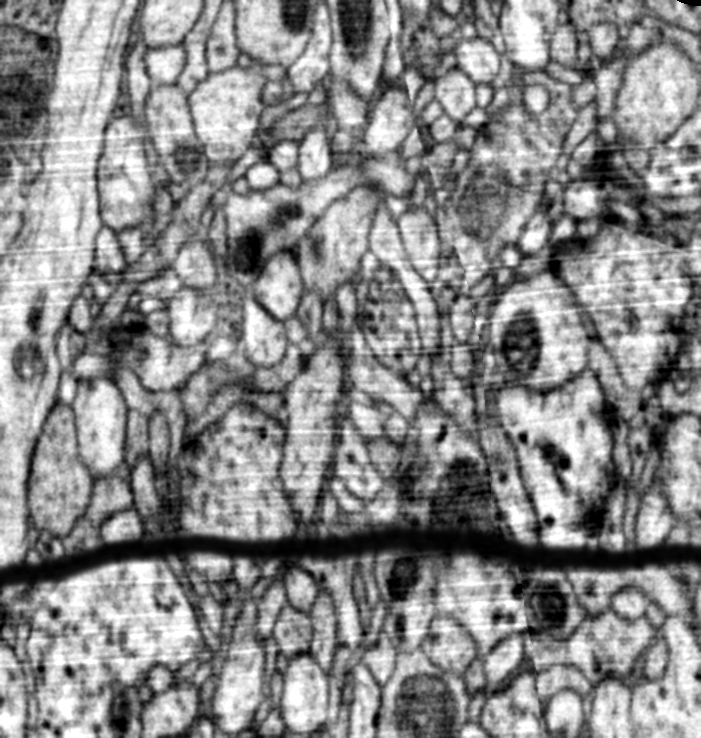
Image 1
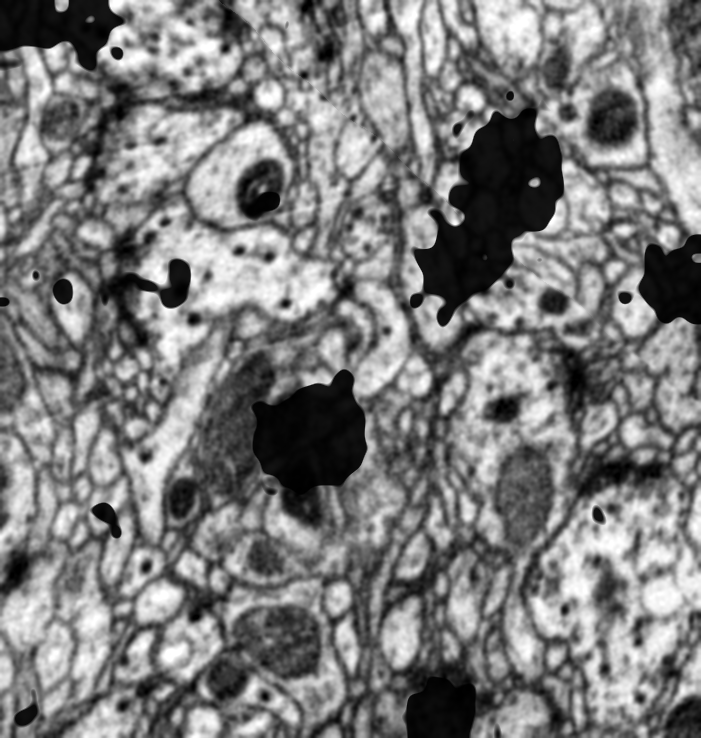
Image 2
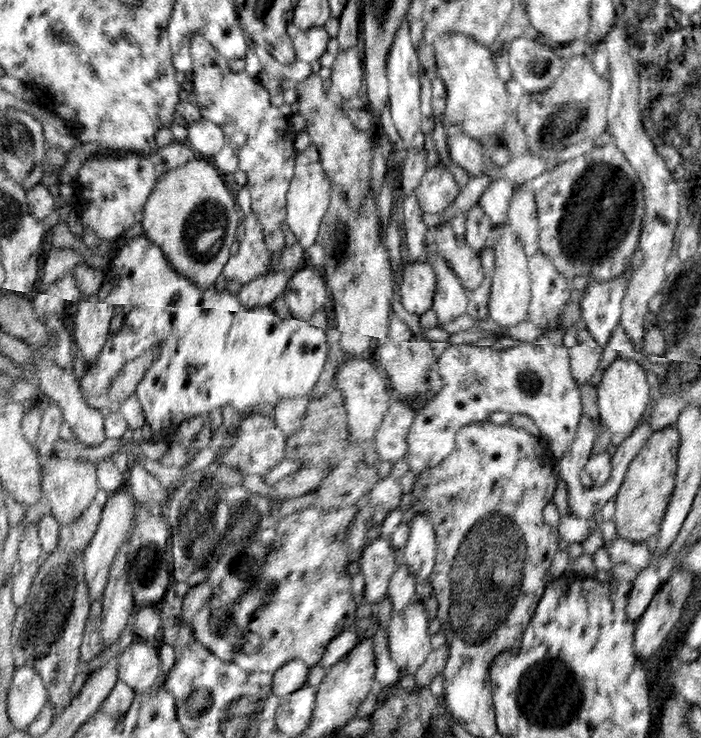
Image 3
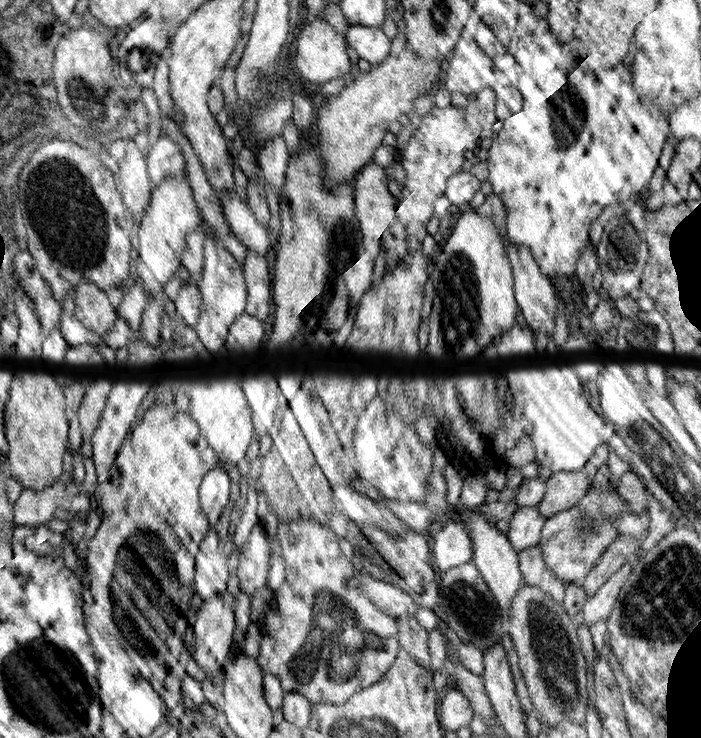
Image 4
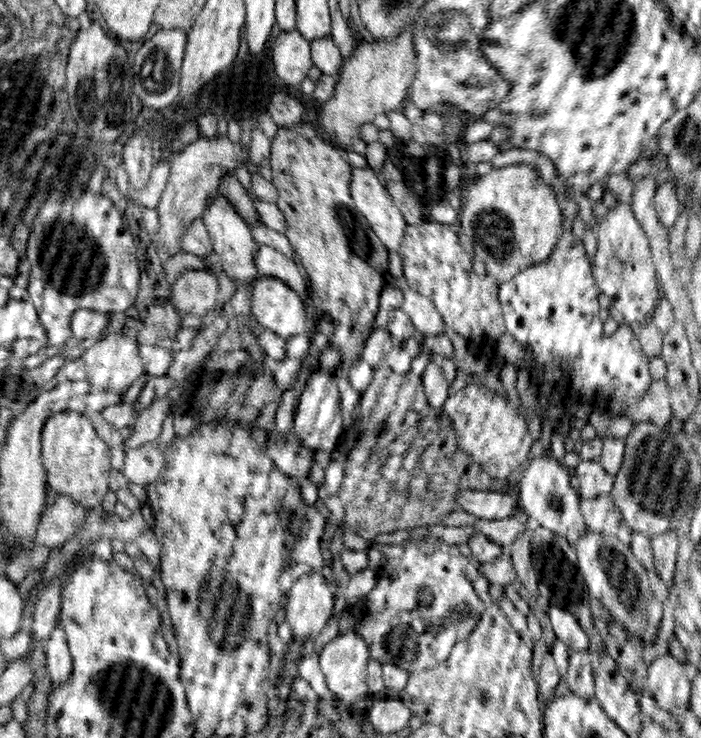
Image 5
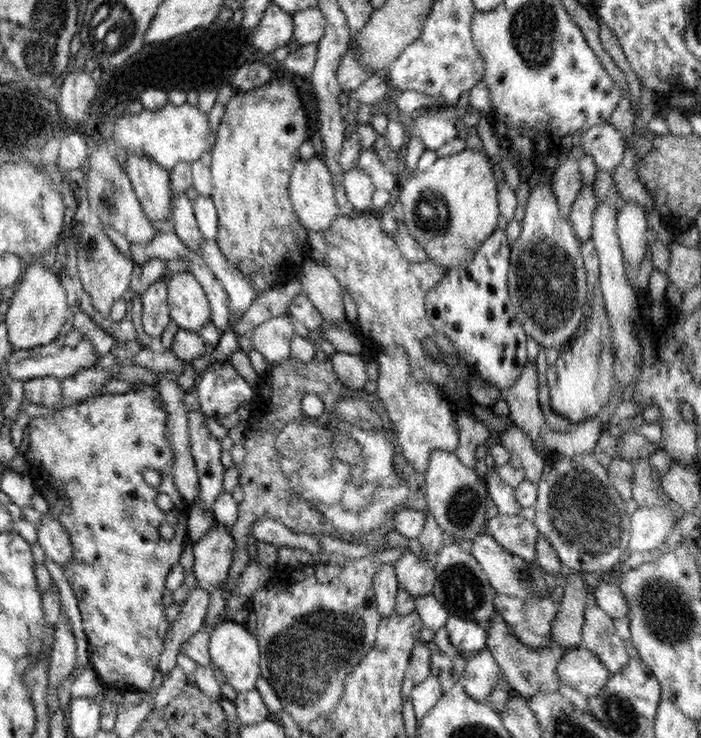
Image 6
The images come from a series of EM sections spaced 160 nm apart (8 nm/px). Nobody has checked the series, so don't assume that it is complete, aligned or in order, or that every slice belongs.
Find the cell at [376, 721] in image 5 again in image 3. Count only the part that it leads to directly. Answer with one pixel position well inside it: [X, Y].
[294, 719]

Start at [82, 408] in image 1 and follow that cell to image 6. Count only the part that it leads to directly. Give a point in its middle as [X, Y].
[35, 317]

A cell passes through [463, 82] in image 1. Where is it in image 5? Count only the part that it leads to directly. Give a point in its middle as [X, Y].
[325, 56]

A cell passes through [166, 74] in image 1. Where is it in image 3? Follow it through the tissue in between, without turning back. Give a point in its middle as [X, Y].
[535, 66]

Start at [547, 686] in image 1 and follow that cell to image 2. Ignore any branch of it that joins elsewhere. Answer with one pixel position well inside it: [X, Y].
[145, 564]

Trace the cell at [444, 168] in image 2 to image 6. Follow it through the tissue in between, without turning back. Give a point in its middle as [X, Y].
[188, 307]

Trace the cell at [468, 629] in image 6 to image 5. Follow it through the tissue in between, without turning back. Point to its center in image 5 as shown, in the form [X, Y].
[563, 626]

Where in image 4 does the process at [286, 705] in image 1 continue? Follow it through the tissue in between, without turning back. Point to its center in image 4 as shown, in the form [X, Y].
[243, 701]

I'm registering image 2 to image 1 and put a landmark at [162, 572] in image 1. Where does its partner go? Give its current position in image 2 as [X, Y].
[560, 531]

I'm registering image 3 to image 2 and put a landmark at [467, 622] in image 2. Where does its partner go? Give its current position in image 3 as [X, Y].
[417, 689]

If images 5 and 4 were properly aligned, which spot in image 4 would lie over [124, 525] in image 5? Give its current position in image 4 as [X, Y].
[77, 491]

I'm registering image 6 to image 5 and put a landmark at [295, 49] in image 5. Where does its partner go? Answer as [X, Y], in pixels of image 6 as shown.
[272, 32]

